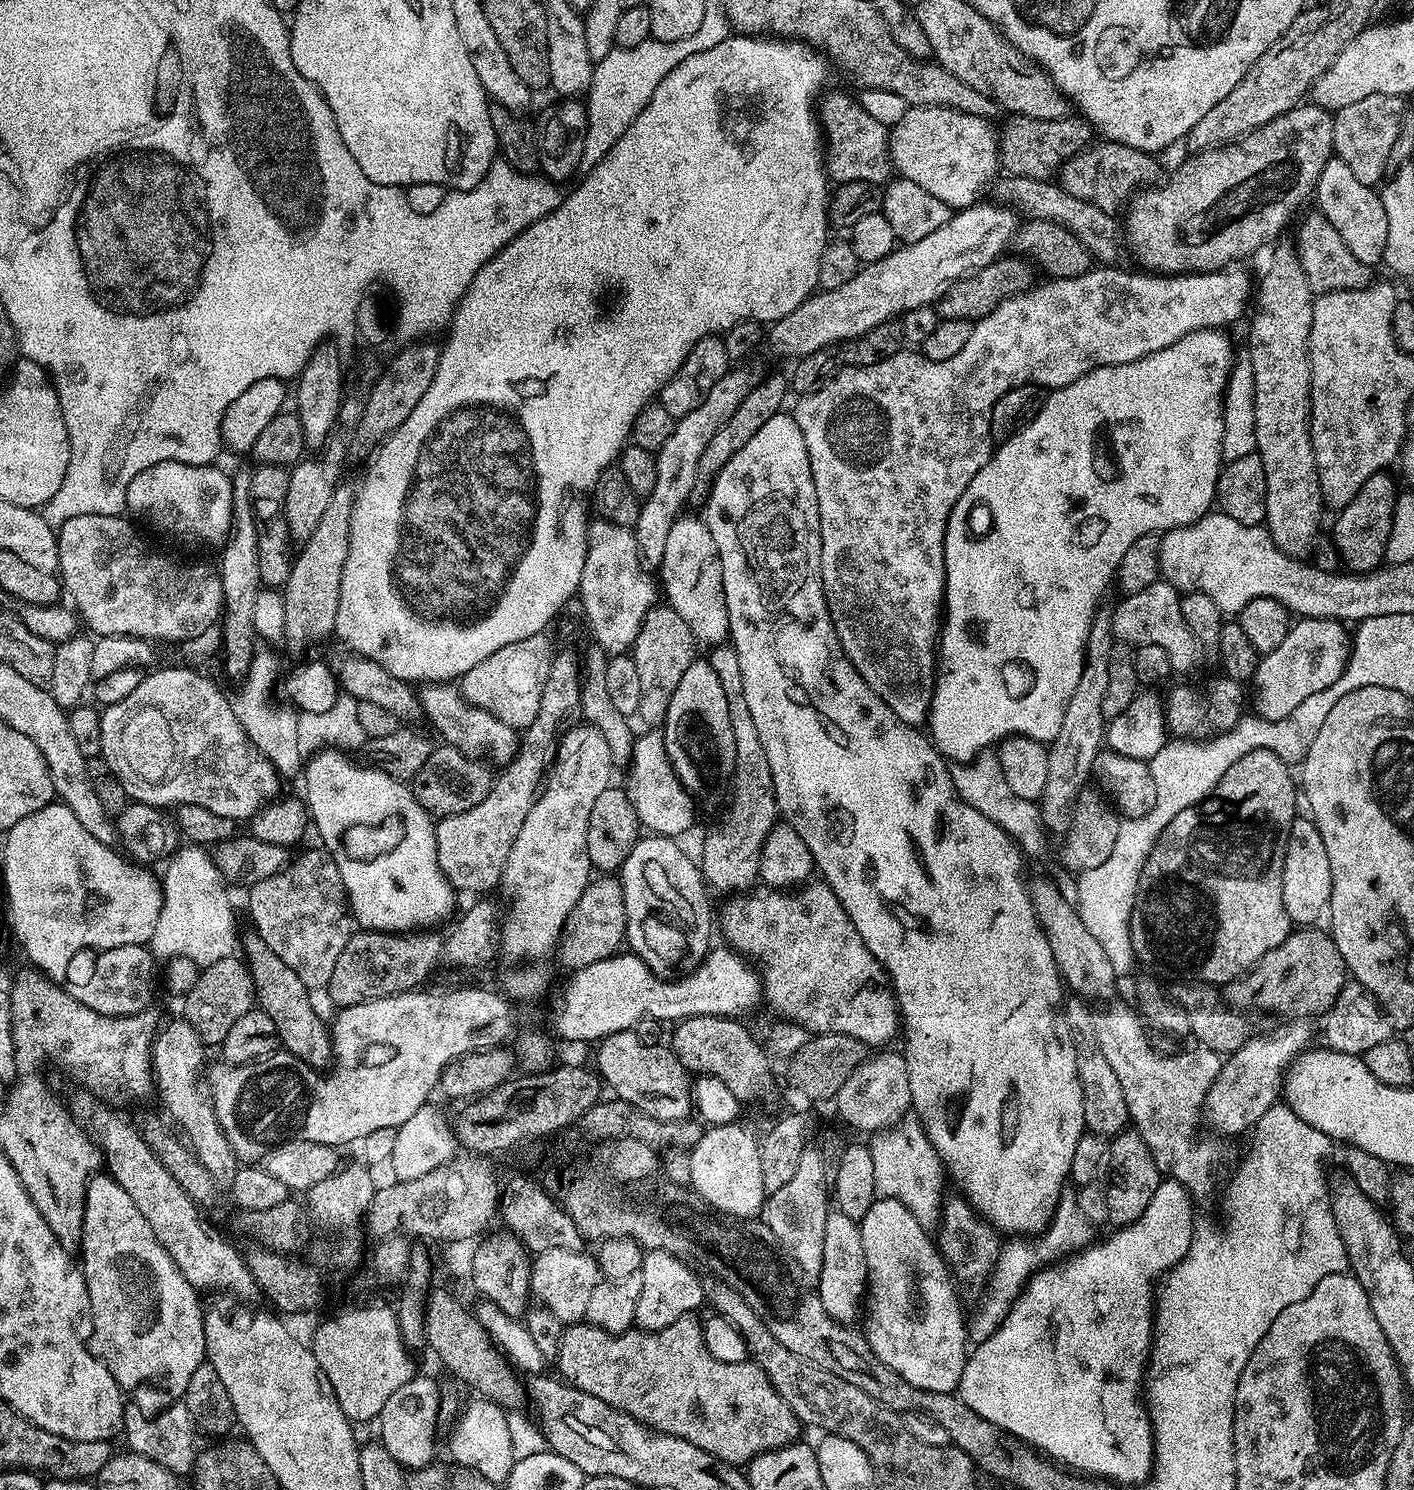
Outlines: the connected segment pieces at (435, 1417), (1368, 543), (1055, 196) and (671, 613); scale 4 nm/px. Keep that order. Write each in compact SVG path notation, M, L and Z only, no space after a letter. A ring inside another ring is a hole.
M417 1374L406 1386L398 1386L390 1398L386 1398L386 1406L382 1406L378 1417L380 1424L379 1443L390 1450L401 1468L415 1470L427 1468L433 1463L432 1455L436 1452L436 1428L440 1424L440 1398L442 1388L439 1388L428 1376Z
M1383 471L1366 478L1366 482L1362 482L1362 490L1354 494L1354 498L1345 508L1335 513L1336 525L1332 528L1330 539L1336 545L1341 565L1349 573L1372 572L1385 563L1386 546L1390 538L1398 495L1396 484L1388 475L1387 471Z
M1011 174L1003 178L995 181L994 192L996 188L997 194L1001 196L997 197L1005 205L1014 206L1021 217L1028 220L1053 220L1055 224L1069 228L1078 238L1078 242L1086 246L1093 261L1101 265L1112 266L1119 261L1116 259L1120 256L1120 248L1122 252L1122 228L1113 213L1098 210L1098 206L1090 206L1090 202L1082 202L1082 198L1074 198L1056 182L1022 178Z
M664 602L657 603L655 608L648 611L630 649L630 657L638 670L641 690L635 715L648 723L645 725L663 725L666 709L670 706L670 697L674 694L682 674L686 674L686 666L690 666L697 659L696 647L698 641L690 626L682 622L682 614L678 614Z

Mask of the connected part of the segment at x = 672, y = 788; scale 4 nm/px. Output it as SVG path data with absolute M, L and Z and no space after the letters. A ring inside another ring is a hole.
M644 730L632 741L632 755L628 768L626 791L640 819L641 829L657 836L680 838L692 828L696 812L692 809L693 797L680 785L680 780L668 761L664 749L664 733L660 730Z

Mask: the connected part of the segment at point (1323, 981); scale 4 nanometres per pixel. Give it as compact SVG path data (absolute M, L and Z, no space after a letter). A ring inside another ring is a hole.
M1304 926L1293 930L1239 980L1223 985L1222 996L1227 1007L1232 1010L1253 1008L1256 1012L1277 1012L1283 1018L1312 1018L1315 1012L1327 1013L1344 989L1346 969L1331 935L1318 929L1316 926Z

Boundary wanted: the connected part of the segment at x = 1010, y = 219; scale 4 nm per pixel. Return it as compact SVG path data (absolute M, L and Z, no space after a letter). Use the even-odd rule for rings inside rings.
M1000 202L984 203L953 211L946 226L938 226L934 234L913 244L897 246L886 258L863 265L846 286L829 292L820 290L809 296L798 310L790 310L786 318L775 321L767 329L766 348L776 356L809 356L814 350L857 340L866 330L874 330L874 326L897 319L910 310L918 310L918 306L935 305L948 285L990 266L990 262L1005 255L1004 247L1013 243L1017 213Z

